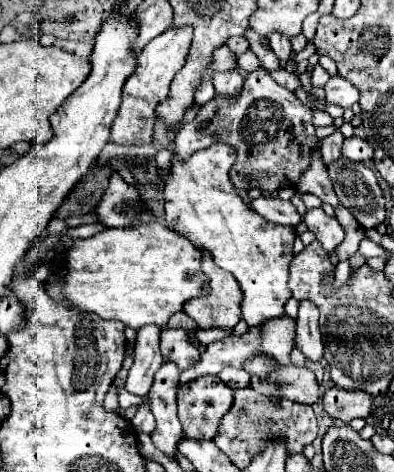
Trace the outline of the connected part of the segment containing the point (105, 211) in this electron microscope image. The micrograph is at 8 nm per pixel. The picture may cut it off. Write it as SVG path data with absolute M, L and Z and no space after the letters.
M112 173L110 185L100 201L100 205L94 209L102 223L106 223L108 227L126 227L134 223L134 215L136 211L130 209L126 205L126 201L138 201L138 189L128 185L120 173Z

